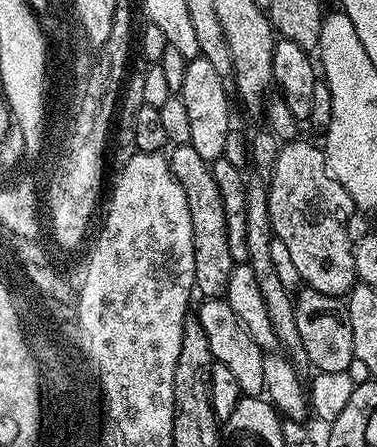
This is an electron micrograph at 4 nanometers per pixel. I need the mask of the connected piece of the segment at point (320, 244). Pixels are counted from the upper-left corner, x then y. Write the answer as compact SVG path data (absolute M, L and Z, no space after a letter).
M298 138L279 147L273 176L267 186L269 220L275 237L288 249L300 279L312 290L341 298L350 293L358 279L346 226L346 218L355 205L332 176L326 153L304 140Z

